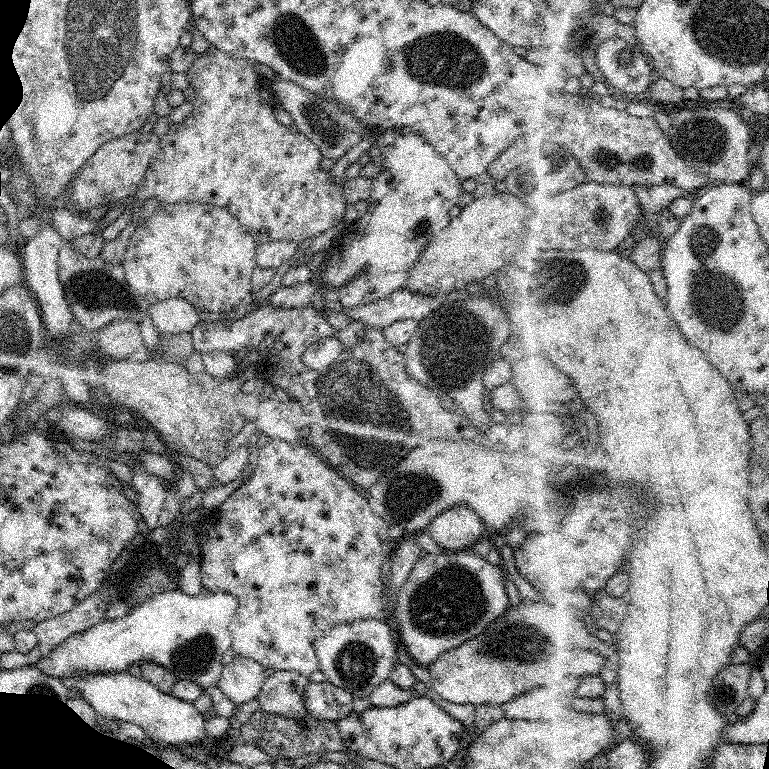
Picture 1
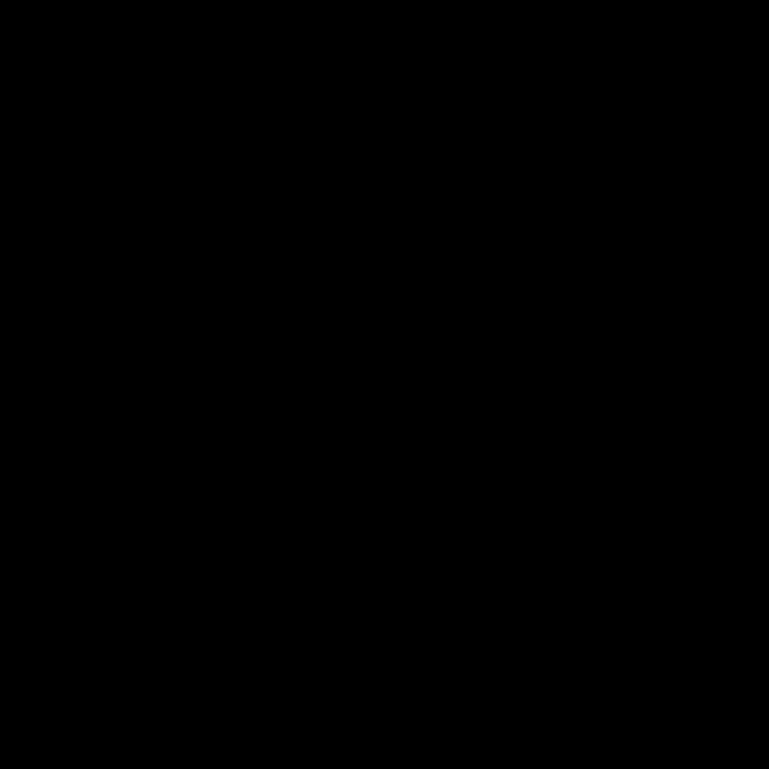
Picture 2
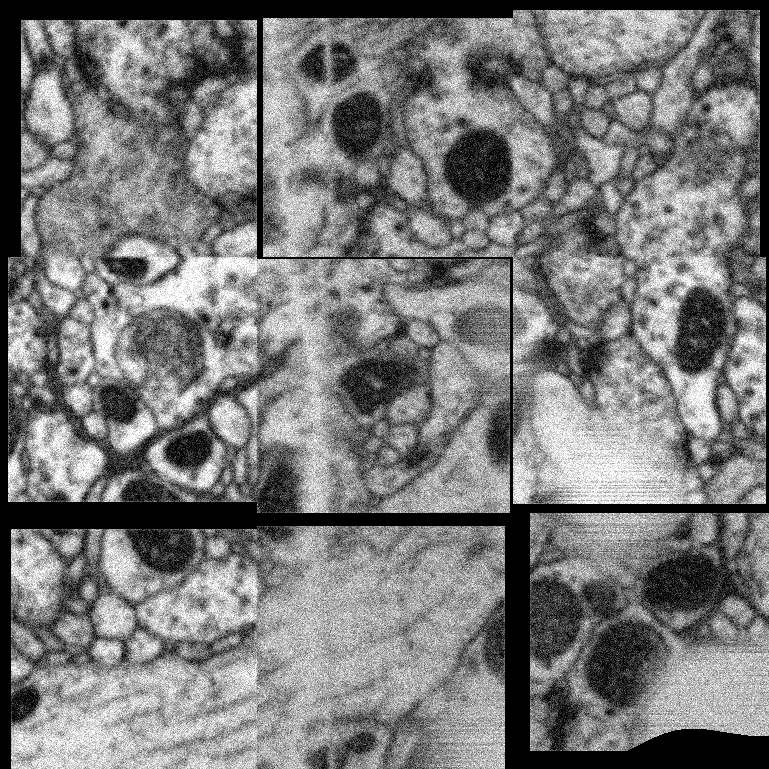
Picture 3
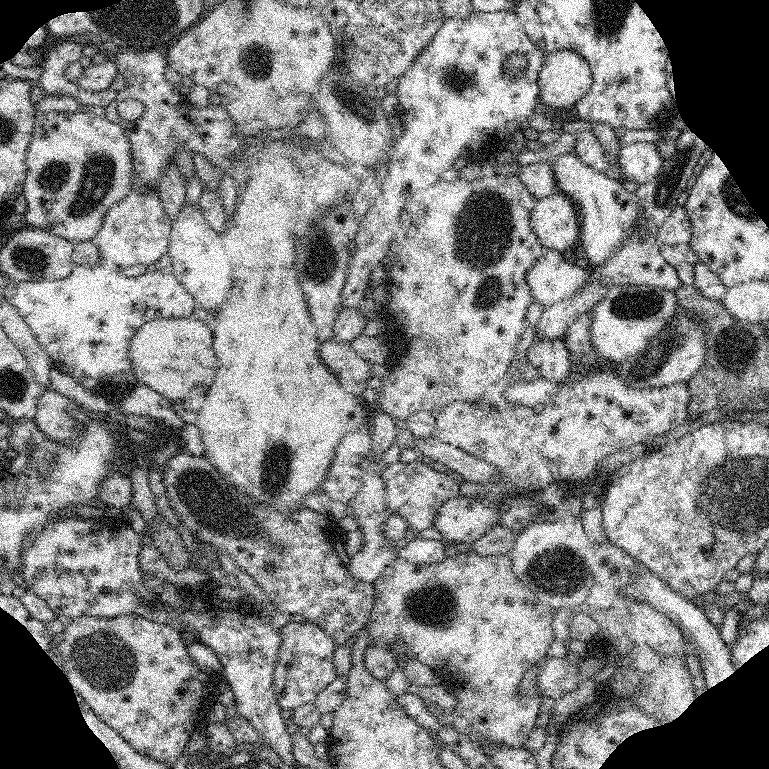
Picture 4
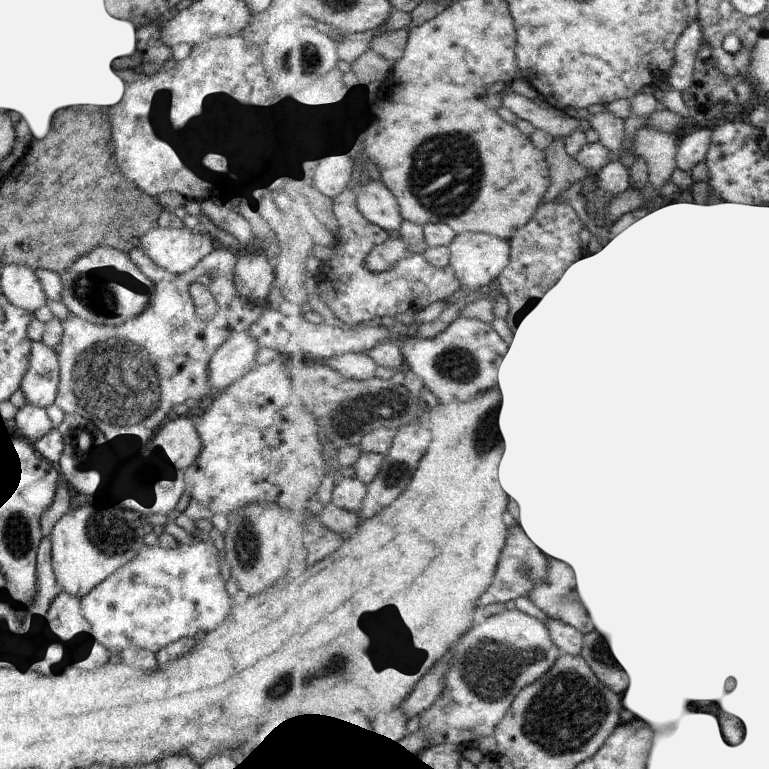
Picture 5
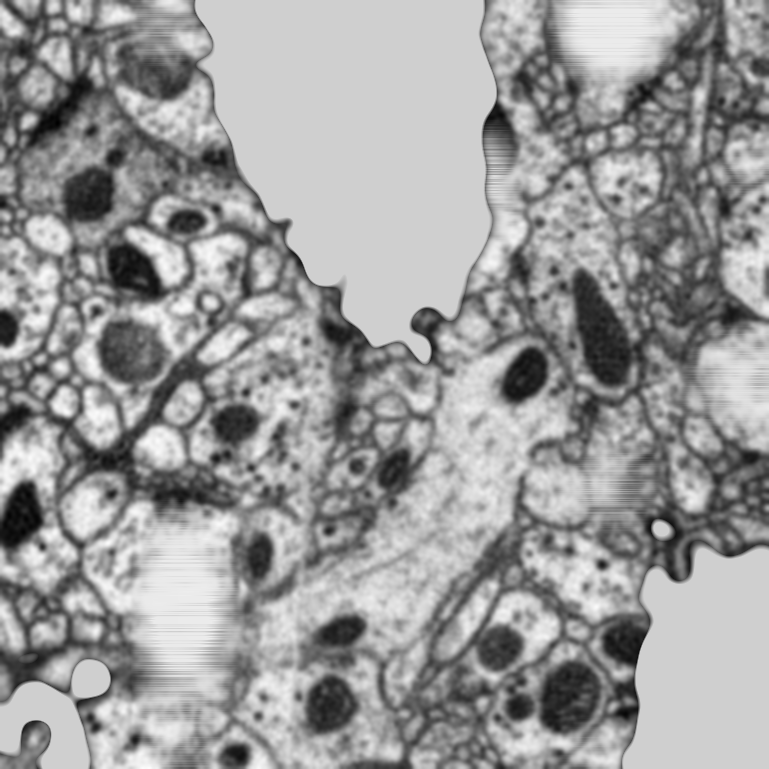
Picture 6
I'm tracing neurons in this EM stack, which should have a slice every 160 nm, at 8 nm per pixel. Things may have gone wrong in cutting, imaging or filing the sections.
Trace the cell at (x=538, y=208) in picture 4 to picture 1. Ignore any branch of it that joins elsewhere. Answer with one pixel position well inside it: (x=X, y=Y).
(x=457, y=529)

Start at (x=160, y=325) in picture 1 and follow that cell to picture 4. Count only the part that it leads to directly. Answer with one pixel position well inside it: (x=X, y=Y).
(x=463, y=519)

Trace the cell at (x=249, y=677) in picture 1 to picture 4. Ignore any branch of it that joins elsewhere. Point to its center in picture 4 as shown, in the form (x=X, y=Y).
(x=753, y=300)

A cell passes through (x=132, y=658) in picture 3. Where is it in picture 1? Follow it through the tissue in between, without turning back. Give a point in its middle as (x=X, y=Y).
(x=574, y=663)

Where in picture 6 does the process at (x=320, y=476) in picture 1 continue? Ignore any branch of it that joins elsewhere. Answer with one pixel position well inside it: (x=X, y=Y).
(x=130, y=345)

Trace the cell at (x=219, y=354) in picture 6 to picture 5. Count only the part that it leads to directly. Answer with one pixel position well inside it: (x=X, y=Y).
(x=237, y=356)

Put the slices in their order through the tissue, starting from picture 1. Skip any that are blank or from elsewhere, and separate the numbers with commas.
1, 3, 5, 6, 4

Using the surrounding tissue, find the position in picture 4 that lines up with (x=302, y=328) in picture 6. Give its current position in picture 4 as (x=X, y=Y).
(x=483, y=355)

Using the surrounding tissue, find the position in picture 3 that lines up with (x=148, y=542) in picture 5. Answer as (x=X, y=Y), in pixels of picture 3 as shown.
(x=198, y=545)

